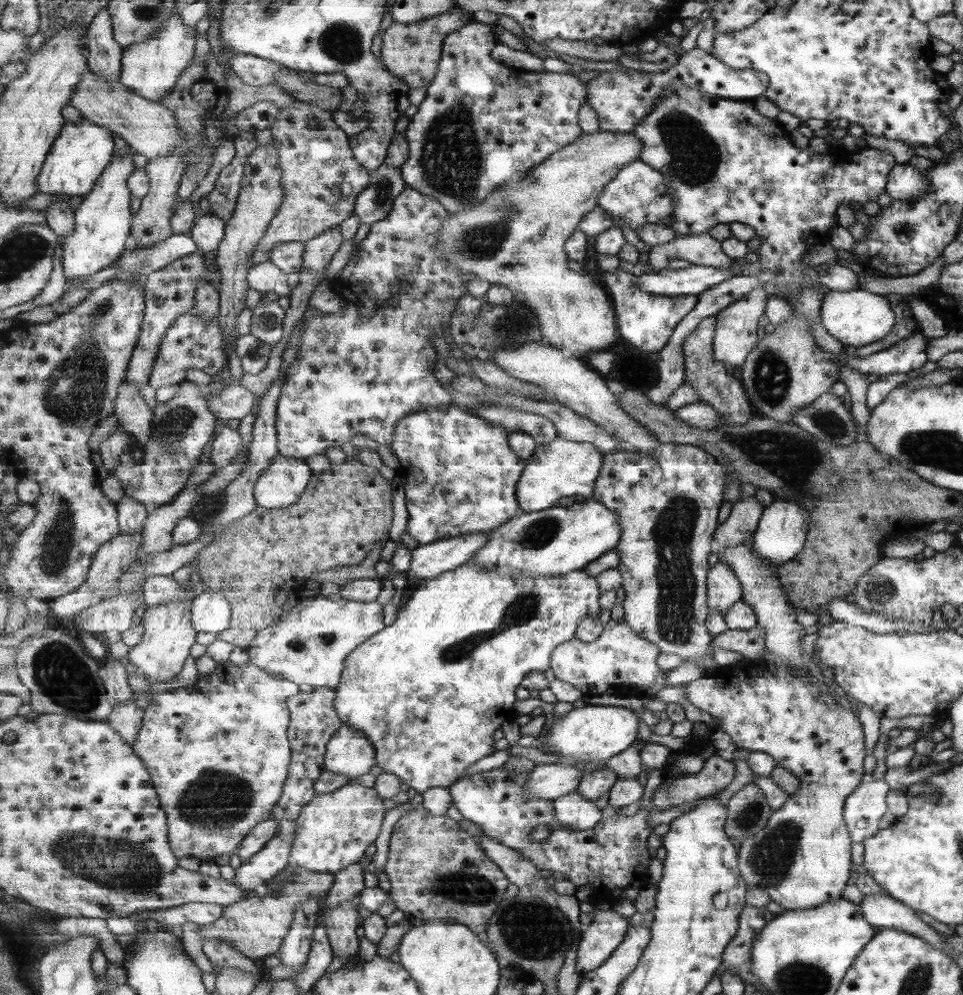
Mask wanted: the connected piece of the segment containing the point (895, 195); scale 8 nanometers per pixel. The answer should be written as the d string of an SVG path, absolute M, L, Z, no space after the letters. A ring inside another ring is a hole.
M894 163L886 179L886 193L892 200L911 200L926 194L930 184L925 171L918 171L909 163Z

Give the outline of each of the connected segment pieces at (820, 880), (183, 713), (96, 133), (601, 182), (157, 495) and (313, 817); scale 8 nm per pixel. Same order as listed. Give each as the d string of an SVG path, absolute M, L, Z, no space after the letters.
M743 658L733 669L704 676L685 687L686 698L690 703L715 717L721 726L720 730L728 733L737 748L768 754L775 766L787 769L799 782L797 792L789 795L779 810L772 812L766 826L757 835L751 835L741 843L739 868L747 885L767 892L770 901L785 911L805 910L823 903L833 903L847 886L851 868L851 840L847 836L842 808L847 796L851 795L863 778L865 749L857 718L843 710L842 706L830 708L819 702L816 691L810 688L807 681L763 659L751 661Z
M230 661L218 663L216 672L210 677L202 676L194 685L179 687L175 690L157 693L151 697L149 705L144 712L144 725L135 743L135 753L147 765L147 769L154 780L155 791L159 794L160 803L167 813L170 843L178 858L195 857L202 861L214 861L220 856L237 853L240 844L255 826L273 819L273 810L283 795L285 784L290 776L292 764L292 747L288 732L292 721L289 705L290 696L299 694L297 683L287 681L285 678L271 676L269 672L248 662L241 667L233 665Z
M87 120L67 122L38 176L38 190L55 196L67 194L69 197L86 197L94 190L95 183L107 166L112 163L116 154L115 146L115 138L109 129Z
M601 130L595 134L581 135L575 143L536 166L519 184L504 184L501 190L498 188L493 196L488 196L481 204L450 214L450 218L444 222L436 251L455 263L455 268L473 273L476 279L485 280L491 285L507 286L513 291L517 303L525 304L537 314L542 324L541 332L553 347L583 360L587 360L587 356L594 352L607 351L620 335L614 304L611 304L607 291L594 284L589 276L569 268L566 242L571 233L578 229L583 216L598 206L599 197L619 171L640 159L643 147L643 141L635 133Z
M185 380L180 384L178 395L174 399L158 404L154 410L153 427L154 435L149 444L143 444L145 453L144 461L134 467L119 465L110 476L115 476L115 480L122 481L126 494L131 498L143 503L147 510L152 513L156 508L169 504L186 485L191 471L200 463L199 457L203 454L207 443L215 437L220 420L211 412L208 403L209 397L205 396L197 384Z
M357 782L336 792L317 796L302 810L297 820L298 839L292 850L293 863L313 872L334 875L349 868L365 856L369 846L376 844L387 812L385 800L375 787L367 788Z

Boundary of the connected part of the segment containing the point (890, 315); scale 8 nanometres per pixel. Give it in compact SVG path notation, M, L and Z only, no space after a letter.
M862 289L847 292L827 290L821 300L820 325L843 346L857 348L877 343L894 328L895 312L885 296L870 294Z

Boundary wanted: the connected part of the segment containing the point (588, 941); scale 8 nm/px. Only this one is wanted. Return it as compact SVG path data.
M594 903L594 917L583 933L578 952L577 970L584 975L599 968L625 940L629 919L610 908L601 910Z

